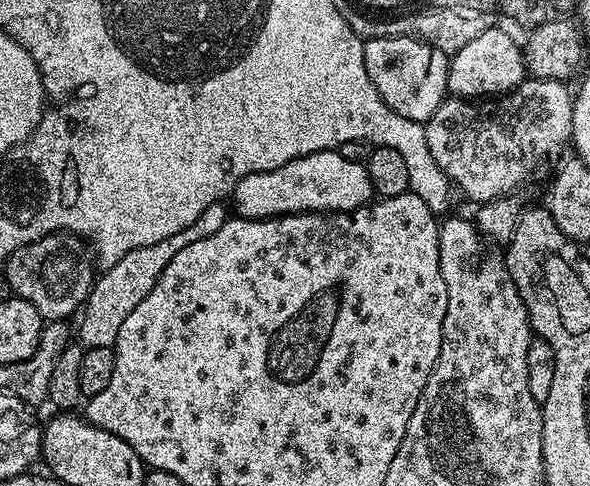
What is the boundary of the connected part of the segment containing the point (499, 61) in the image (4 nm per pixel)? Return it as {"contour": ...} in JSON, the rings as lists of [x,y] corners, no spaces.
{"contour":[[[490,25],[474,41],[462,45],[456,54],[451,56],[448,65],[448,89],[453,96],[461,99],[473,97],[499,97],[516,88],[526,78],[524,53],[519,42],[515,43],[496,25]]]}

